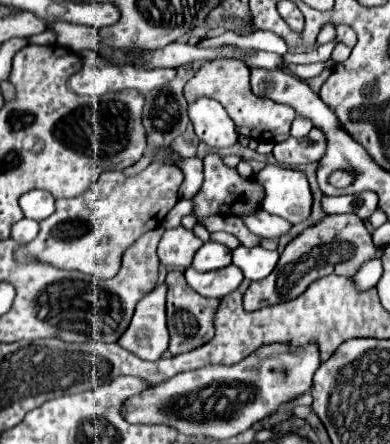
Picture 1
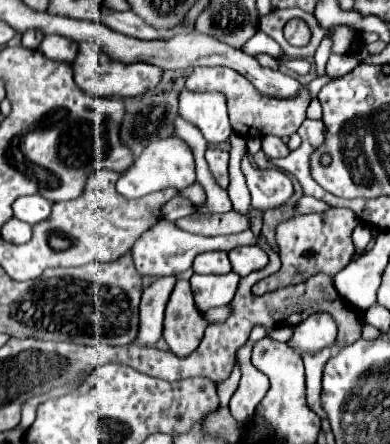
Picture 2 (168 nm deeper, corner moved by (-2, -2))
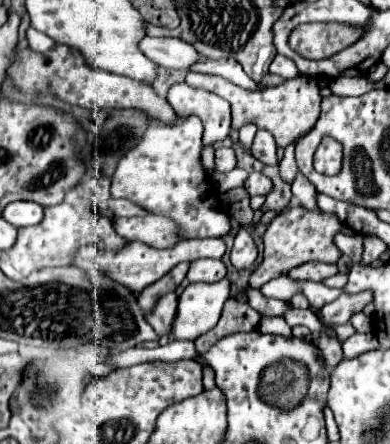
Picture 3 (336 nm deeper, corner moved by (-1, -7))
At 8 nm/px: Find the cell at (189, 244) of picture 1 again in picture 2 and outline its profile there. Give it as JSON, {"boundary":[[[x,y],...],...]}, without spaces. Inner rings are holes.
{"boundary":[[[159,220],[151,230],[147,230],[135,244],[133,244],[133,262],[135,268],[145,276],[173,276],[179,272],[185,272],[191,268],[193,260],[197,254],[201,252],[209,252],[209,250],[225,250],[229,252],[231,248],[237,248],[241,244],[255,244],[257,238],[253,236],[251,230],[243,232],[243,234],[235,234],[235,236],[197,236],[197,234],[189,234],[185,230],[181,230],[179,226],[175,226],[175,222],[169,220]]]}

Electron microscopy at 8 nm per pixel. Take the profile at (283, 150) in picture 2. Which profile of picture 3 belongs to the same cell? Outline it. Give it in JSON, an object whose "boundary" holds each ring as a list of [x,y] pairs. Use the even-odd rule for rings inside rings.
{"boundary":[[[258,131],[258,133],[256,133],[256,137],[254,137],[254,141],[252,141],[250,153],[252,153],[258,161],[262,161],[262,163],[266,163],[266,165],[276,165],[276,163],[278,163],[278,161],[276,161],[276,141],[274,141],[274,137],[272,137],[268,131]]]}

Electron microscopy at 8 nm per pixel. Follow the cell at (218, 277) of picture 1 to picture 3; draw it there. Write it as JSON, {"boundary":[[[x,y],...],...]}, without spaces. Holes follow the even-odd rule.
{"boundary":[[[230,281],[190,283],[178,297],[174,325],[168,335],[160,337],[159,345],[172,341],[194,341],[210,331],[222,313],[224,301],[230,297]]]}

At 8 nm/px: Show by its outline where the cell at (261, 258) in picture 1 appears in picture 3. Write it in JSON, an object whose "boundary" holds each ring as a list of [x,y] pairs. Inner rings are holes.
{"boundary":[[[240,229],[234,239],[234,247],[230,251],[232,265],[236,269],[250,269],[254,265],[256,257],[258,257],[258,249],[256,249],[254,239],[244,229]]]}

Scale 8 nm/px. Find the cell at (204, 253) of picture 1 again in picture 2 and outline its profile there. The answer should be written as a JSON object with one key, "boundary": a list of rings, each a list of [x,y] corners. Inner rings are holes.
{"boundary":[[[203,252],[195,258],[193,270],[197,274],[227,274],[231,272],[231,264],[227,252]]]}

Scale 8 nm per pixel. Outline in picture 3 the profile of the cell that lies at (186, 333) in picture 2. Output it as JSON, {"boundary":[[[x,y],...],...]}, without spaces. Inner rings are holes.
{"boundary":[[[166,293],[162,295],[156,305],[152,307],[152,311],[144,313],[146,321],[152,325],[152,329],[162,337],[166,335],[166,331],[170,331],[172,321],[174,321],[174,311],[178,307],[178,297],[176,293]]]}

